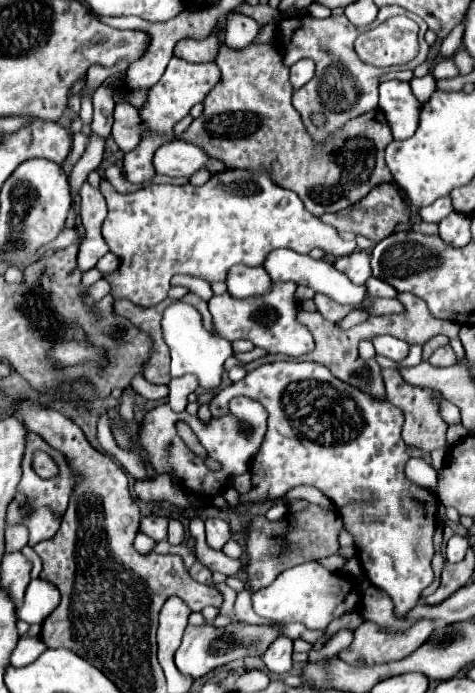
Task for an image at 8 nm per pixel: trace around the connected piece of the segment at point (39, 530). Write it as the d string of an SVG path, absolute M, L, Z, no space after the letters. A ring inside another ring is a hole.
M27 432L27 442L25 442L25 454L23 454L23 462L21 462L21 468L23 468L23 478L17 486L17 494L15 498L11 500L9 504L9 510L7 510L7 524L25 524L29 528L29 544L35 546L39 544L41 540L49 540L55 536L55 532L59 530L59 524L61 524L61 518L67 510L67 502L69 502L69 496L71 492L75 490L75 486L81 482L81 476L75 474L69 466L67 466L67 458L63 452L51 448L41 436L33 434L33 432ZM35 450L43 450L47 454L51 454L59 466L59 476L57 478L51 478L51 480L43 480L39 478L35 472L33 472L33 466L31 466L31 456Z

